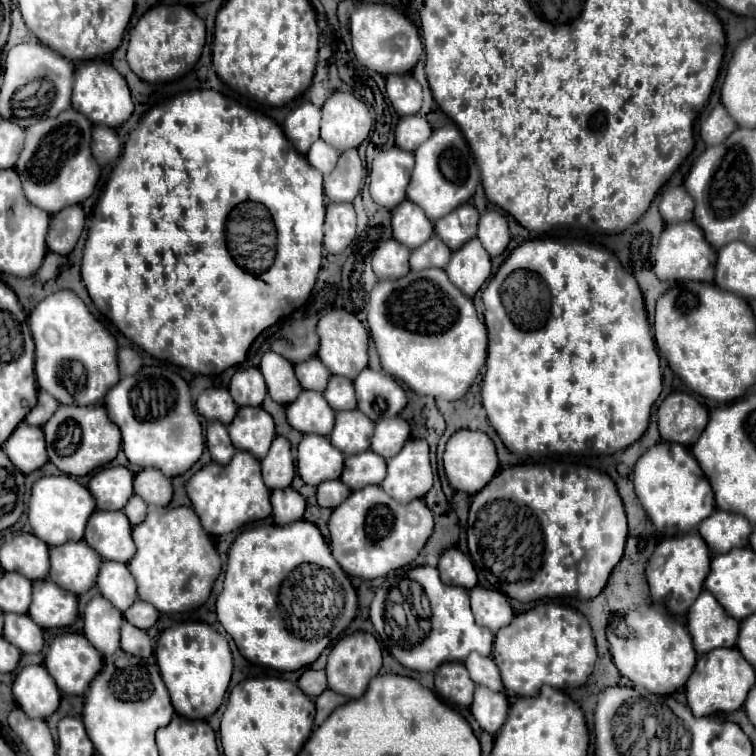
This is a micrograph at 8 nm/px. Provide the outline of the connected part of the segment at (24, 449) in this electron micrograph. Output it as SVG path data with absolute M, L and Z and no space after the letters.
M21 421L21 425L17 425L17 429L11 433L9 441L5 441L5 445L1 445L1 449L5 449L5 453L13 461L13 465L17 465L17 469L21 469L21 473L25 473L25 475L41 469L49 461L47 453L45 453L43 429L25 425L25 421Z

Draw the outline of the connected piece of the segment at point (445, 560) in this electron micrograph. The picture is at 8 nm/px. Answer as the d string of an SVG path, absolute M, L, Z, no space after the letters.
M447 549L437 565L441 573L441 581L445 585L459 585L465 589L473 589L477 585L477 573L471 561L459 549Z

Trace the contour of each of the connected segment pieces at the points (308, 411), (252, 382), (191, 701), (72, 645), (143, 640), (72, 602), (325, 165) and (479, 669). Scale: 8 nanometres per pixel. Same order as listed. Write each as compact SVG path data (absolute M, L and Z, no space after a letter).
M303 391L293 405L287 405L287 421L301 433L329 435L333 431L335 411L319 391Z
M257 367L237 371L231 377L229 391L233 395L233 401L237 401L239 407L243 405L261 405L267 395L265 379L261 377L261 371Z
M181 623L161 633L155 657L179 715L187 719L207 719L219 709L233 673L231 649L221 633L207 623Z
M63 633L51 641L49 651L45 655L45 667L47 667L49 675L55 679L57 687L65 695L83 695L87 691L91 679L101 671L101 653L97 649L93 649L83 635Z
M123 621L121 627L121 649L137 655L137 657L151 657L153 653L153 643L147 637L147 633L143 629L137 629L133 625L129 625L129 621Z
M33 581L33 601L29 617L43 629L67 627L77 619L77 595L53 585L53 581Z
M317 139L317 141L311 145L309 153L307 153L307 161L309 161L315 169L319 169L323 175L329 175L329 173L335 169L337 157L339 157L339 151L333 149L331 145L327 145L327 143L321 141L321 139Z
M471 653L465 659L465 667L469 669L469 675L475 685L485 685L493 691L503 691L499 669L497 669L493 657L483 657L479 653Z

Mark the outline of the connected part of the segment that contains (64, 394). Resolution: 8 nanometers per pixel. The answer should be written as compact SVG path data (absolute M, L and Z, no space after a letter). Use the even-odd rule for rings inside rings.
M69 289L45 297L29 315L29 329L35 341L35 375L41 389L51 393L59 403L75 403L75 395L67 391L61 381L65 363L81 363L87 373L87 387L83 385L83 403L99 403L105 393L119 381L117 369L117 341L115 337L87 311L87 305ZM89 389L89 397L85 397Z

